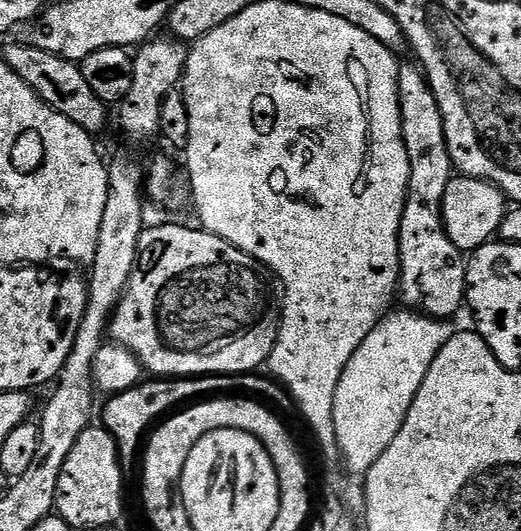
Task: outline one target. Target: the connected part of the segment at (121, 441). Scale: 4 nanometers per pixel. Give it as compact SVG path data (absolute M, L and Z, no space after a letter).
M213 374L203 378L152 378L149 379L149 384L141 382L130 390L115 393L109 399L112 401L104 408L102 424L116 439L116 448L120 452L121 465L125 469L132 468L135 464L137 467L142 460L142 437L161 417L171 413L173 409L185 402L192 402L197 398L240 396L246 402L262 398L263 403L275 406L277 409L289 407L290 397L287 391L275 379L269 378L267 375L264 375L265 377L260 375Z

